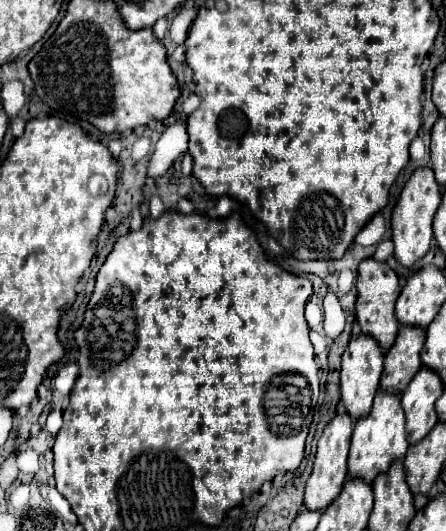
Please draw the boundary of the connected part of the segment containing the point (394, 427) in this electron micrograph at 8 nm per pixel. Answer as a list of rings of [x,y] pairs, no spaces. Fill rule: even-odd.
[[[378,390],[370,414],[366,418],[360,418],[354,426],[352,446],[350,446],[350,456],[348,456],[348,476],[360,478],[366,484],[372,484],[374,478],[378,474],[388,472],[388,468],[396,460],[404,460],[406,450],[408,450],[404,422],[406,422],[406,418],[404,418],[404,410],[400,406],[400,396]]]

